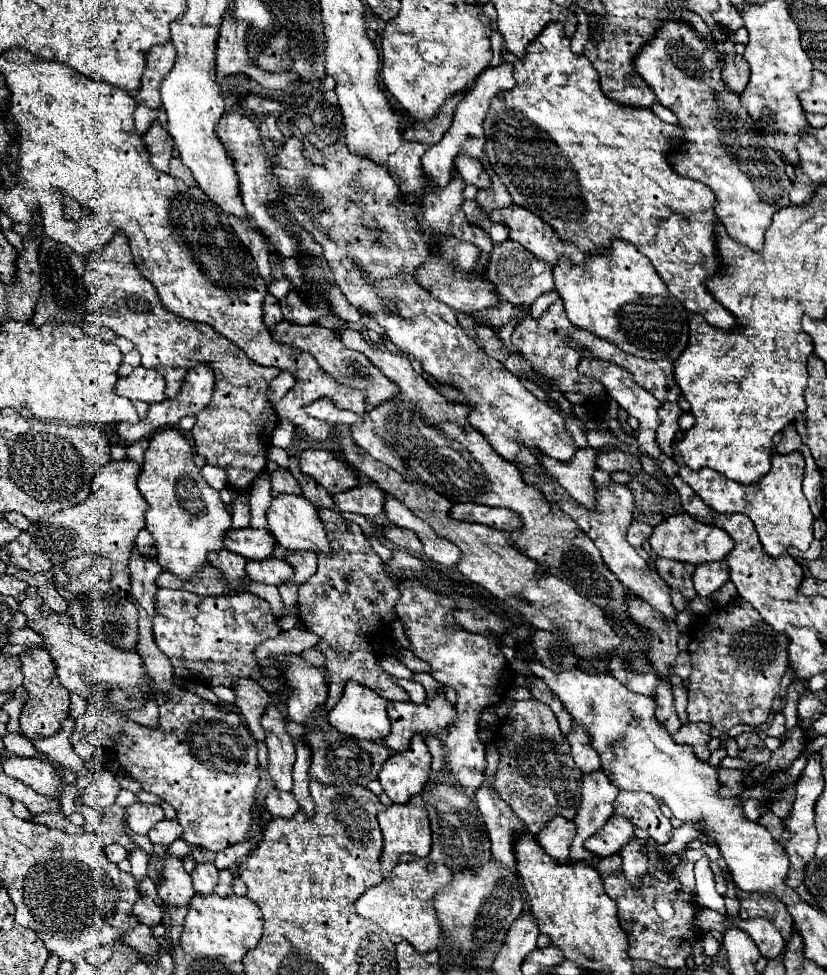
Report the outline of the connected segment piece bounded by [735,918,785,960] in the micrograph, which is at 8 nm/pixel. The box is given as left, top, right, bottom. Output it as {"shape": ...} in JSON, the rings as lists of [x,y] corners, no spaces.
{"shape":[[[735,918],[735,924],[745,930],[757,944],[757,948],[761,950],[761,954],[765,958],[777,958],[783,954],[785,950],[785,940],[781,938],[779,930],[773,926],[773,922],[765,920],[765,918],[755,918],[755,920],[741,920]]]}

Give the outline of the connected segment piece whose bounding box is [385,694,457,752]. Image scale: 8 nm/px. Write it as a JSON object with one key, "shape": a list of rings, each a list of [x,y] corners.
{"shape":[[[445,696],[427,698],[423,704],[413,702],[389,702],[387,706],[391,720],[391,734],[385,738],[385,744],[393,752],[405,752],[415,734],[427,730],[427,734],[441,734],[453,716],[457,716],[455,706],[451,706]]]}

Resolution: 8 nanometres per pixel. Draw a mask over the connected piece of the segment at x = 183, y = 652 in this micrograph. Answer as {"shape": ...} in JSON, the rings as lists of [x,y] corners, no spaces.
{"shape":[[[159,588],[155,604],[159,610],[159,616],[153,620],[155,644],[171,660],[175,676],[201,682],[207,688],[235,688],[237,680],[251,678],[271,694],[281,690],[281,680],[263,674],[263,668],[255,658],[255,648],[263,640],[281,632],[263,598],[247,592],[229,596],[197,596],[187,590]]]}

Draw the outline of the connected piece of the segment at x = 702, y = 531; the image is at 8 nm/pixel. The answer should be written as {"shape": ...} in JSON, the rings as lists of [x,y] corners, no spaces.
{"shape":[[[677,514],[677,516],[665,518],[659,526],[655,526],[655,532],[649,538],[649,544],[659,558],[677,560],[693,566],[701,566],[707,562],[721,562],[733,550],[733,538],[725,530],[697,522],[689,514]]]}

